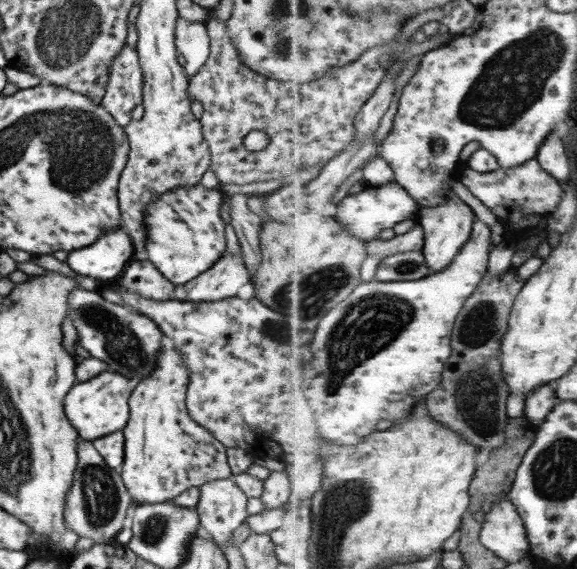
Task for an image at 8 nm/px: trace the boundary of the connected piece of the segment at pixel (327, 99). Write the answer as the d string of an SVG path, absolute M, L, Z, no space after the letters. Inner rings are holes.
M210 19L205 24L209 39L208 57L204 65L187 79L187 99L189 102L200 102L201 134L206 141L209 152L209 171L219 180L219 184L250 184L272 179L274 183L285 181L302 181L304 166L316 164L315 176L322 172L326 162L341 154L357 135L356 120L362 107L369 102L378 85L387 75L380 66L382 54L393 54L397 44L370 48L361 59L346 67L334 68L321 79L306 83L290 83L272 80L250 70L238 58L237 48L226 32L224 22ZM252 130L264 132L269 143L258 153L244 151L242 139Z

